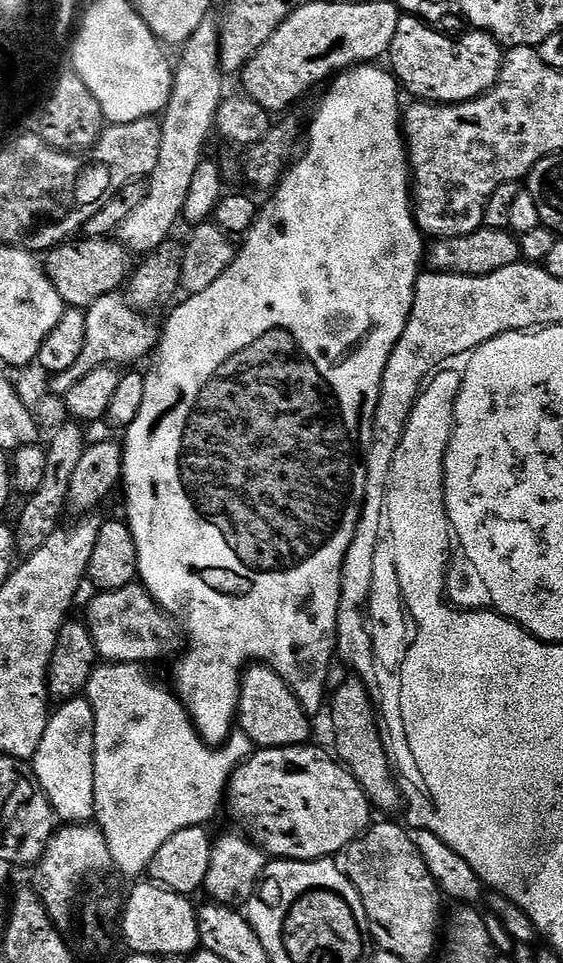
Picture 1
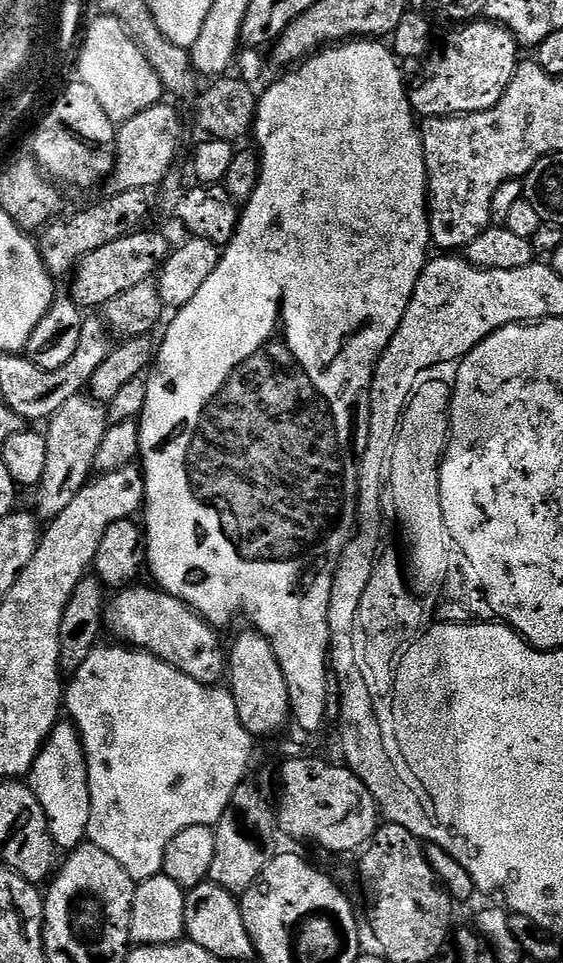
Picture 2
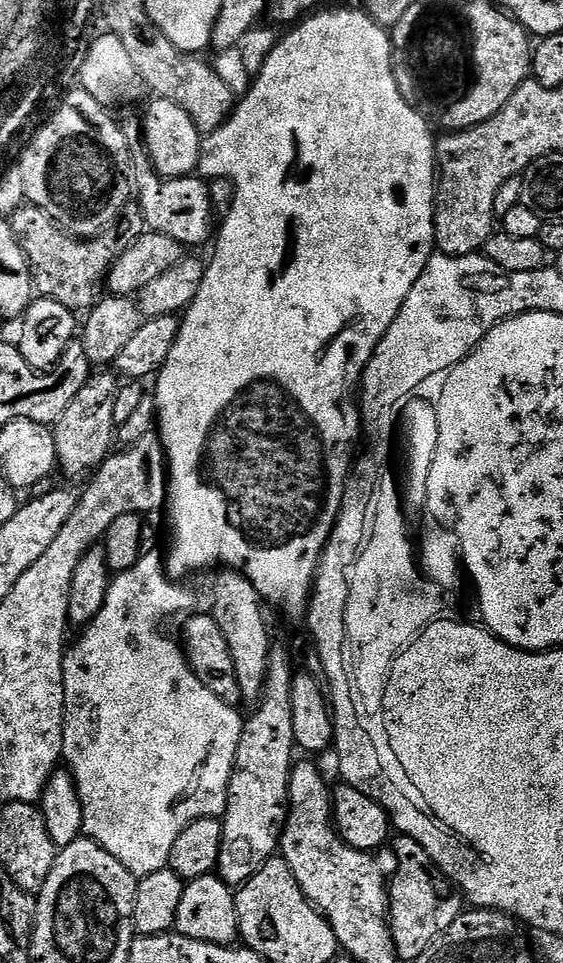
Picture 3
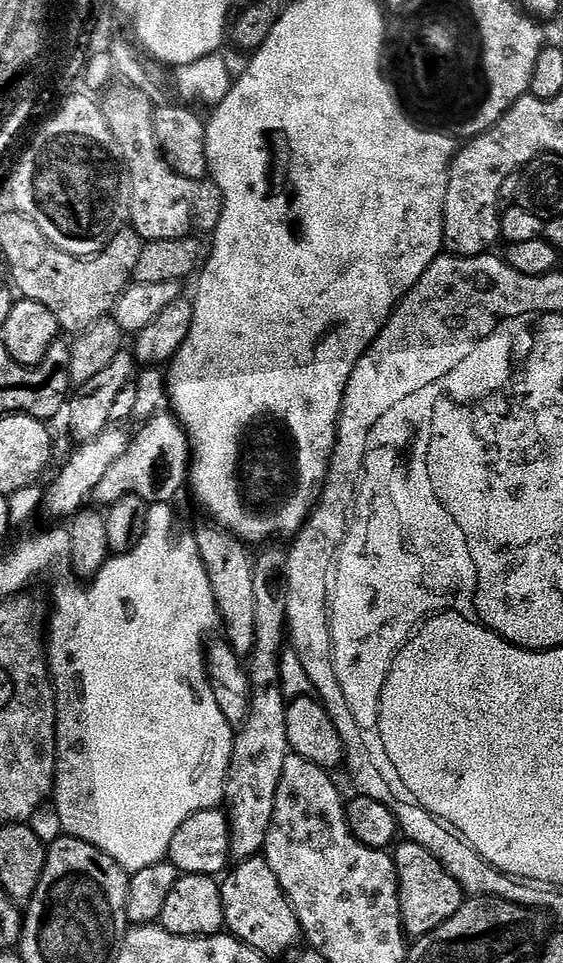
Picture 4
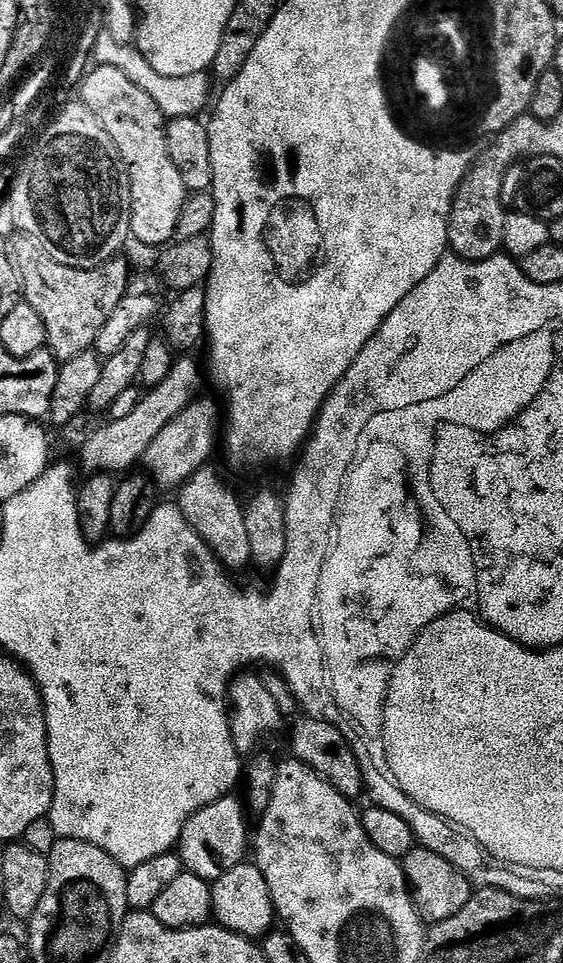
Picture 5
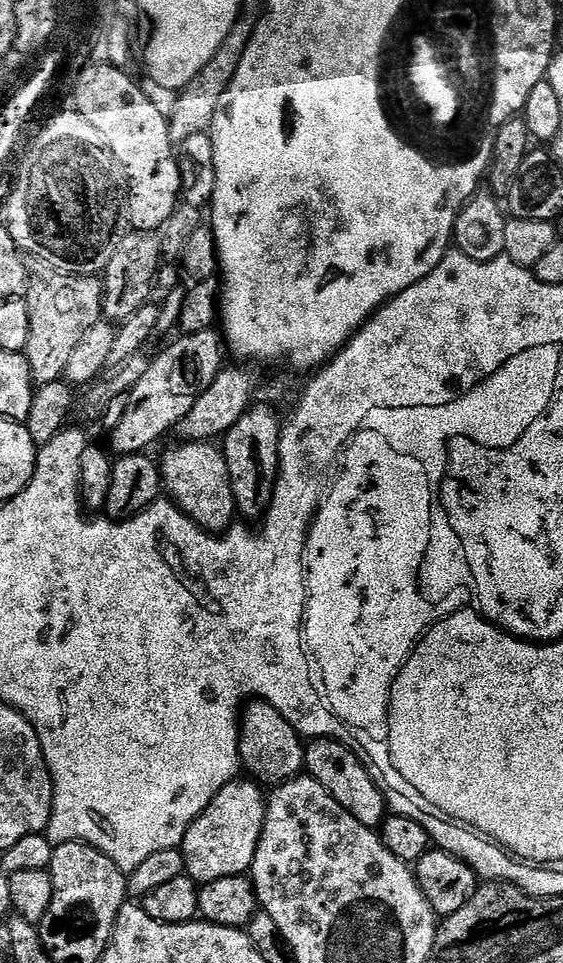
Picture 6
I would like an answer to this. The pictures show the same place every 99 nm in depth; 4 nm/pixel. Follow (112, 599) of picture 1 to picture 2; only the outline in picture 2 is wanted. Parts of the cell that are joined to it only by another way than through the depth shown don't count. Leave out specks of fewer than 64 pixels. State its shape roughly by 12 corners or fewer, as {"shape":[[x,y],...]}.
{"shape":[[159,587],[104,605],[113,641],[194,682],[226,676],[221,633]]}

